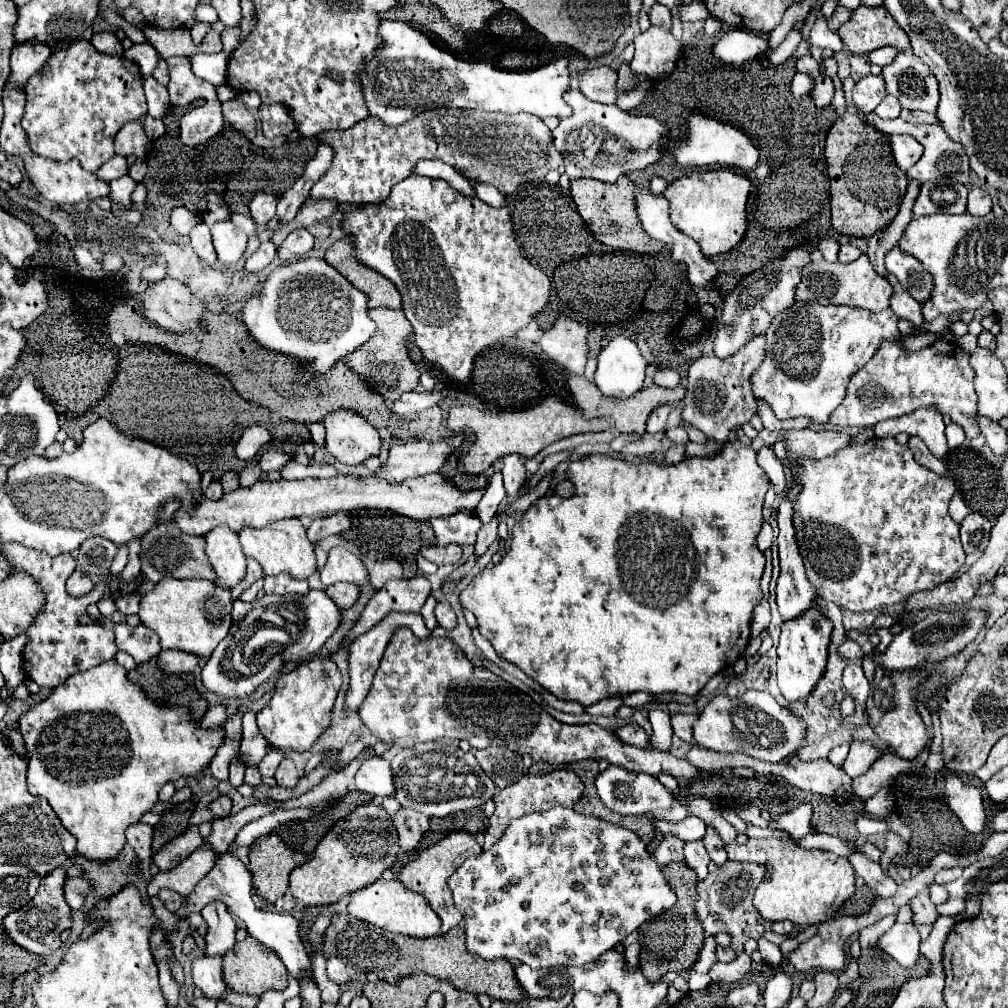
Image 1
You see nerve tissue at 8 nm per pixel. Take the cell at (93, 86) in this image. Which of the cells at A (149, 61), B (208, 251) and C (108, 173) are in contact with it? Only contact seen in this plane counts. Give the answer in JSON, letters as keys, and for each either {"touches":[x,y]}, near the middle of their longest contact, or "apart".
{"A":{"touches":[135,64]},"B":"apart","C":{"touches":[104,162]}}

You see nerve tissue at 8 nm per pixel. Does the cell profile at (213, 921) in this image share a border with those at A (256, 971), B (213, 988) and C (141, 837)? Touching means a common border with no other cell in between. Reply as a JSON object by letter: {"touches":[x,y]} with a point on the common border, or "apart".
{"A":{"touches":[229,950]},"B":{"touches":[213,955]},"C":"apart"}

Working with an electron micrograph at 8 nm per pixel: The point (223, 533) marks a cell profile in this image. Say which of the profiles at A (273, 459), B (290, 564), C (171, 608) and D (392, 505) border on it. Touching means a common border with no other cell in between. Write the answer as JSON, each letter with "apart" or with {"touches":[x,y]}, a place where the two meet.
{"A":"apart","B":{"touches":[241,546]},"C":{"touches":[219,587]},"D":{"touches":[223,524]}}

